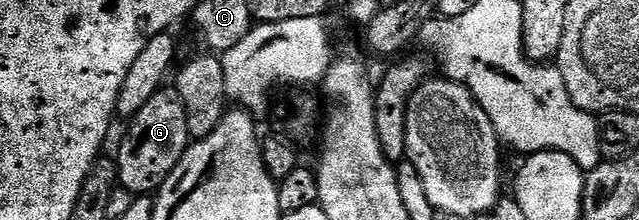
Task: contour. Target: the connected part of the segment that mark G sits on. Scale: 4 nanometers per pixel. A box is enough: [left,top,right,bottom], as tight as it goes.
[114,89,190,197]

